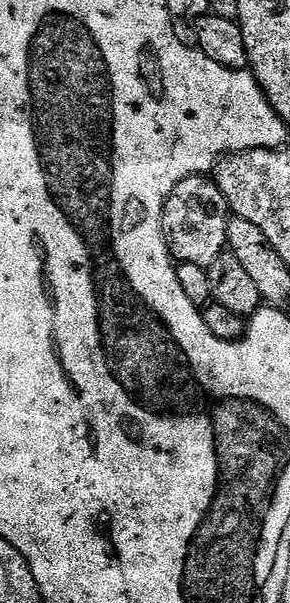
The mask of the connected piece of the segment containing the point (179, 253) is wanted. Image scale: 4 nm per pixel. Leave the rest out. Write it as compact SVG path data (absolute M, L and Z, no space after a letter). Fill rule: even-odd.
M190 176L183 179L167 196L163 208L163 236L174 263L187 262L208 268L227 246L227 224L231 211L223 192L209 176Z

